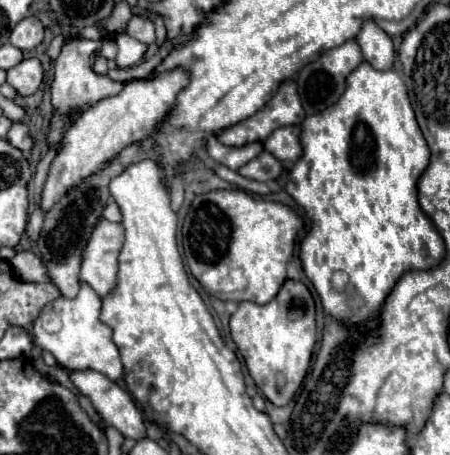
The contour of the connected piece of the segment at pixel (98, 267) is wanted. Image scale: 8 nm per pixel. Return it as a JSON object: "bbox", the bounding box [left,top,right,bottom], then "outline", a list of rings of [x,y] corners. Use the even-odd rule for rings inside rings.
{"bbox":[81,219,125,297],"outline":[[[101,219],[89,245],[85,247],[85,257],[81,263],[81,281],[93,287],[99,297],[111,295],[117,287],[117,261],[125,241],[123,227]]]}

